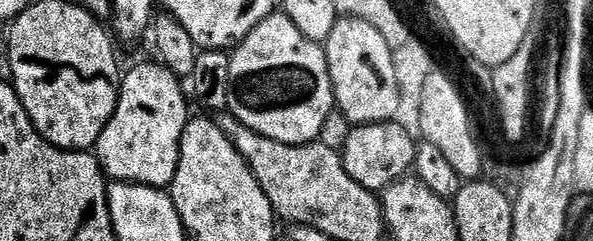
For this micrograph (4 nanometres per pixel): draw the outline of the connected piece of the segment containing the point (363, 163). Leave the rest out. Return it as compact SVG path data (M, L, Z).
M395 120L353 127L342 149L343 164L354 181L373 193L385 191L409 175L417 156L417 141Z

